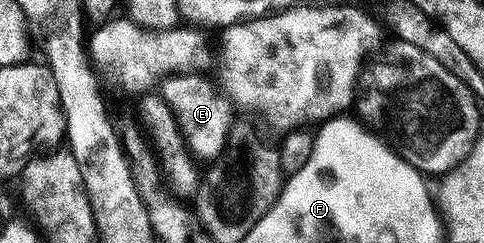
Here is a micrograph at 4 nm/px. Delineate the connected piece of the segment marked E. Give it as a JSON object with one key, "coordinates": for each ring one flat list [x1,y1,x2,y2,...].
{"coordinates":[[189,73,174,75,163,80,160,86,160,95,170,105,176,114,179,130,184,138,184,144,195,159,210,162,224,151,228,132,234,123,233,105,224,94,206,79,205,75]]}

